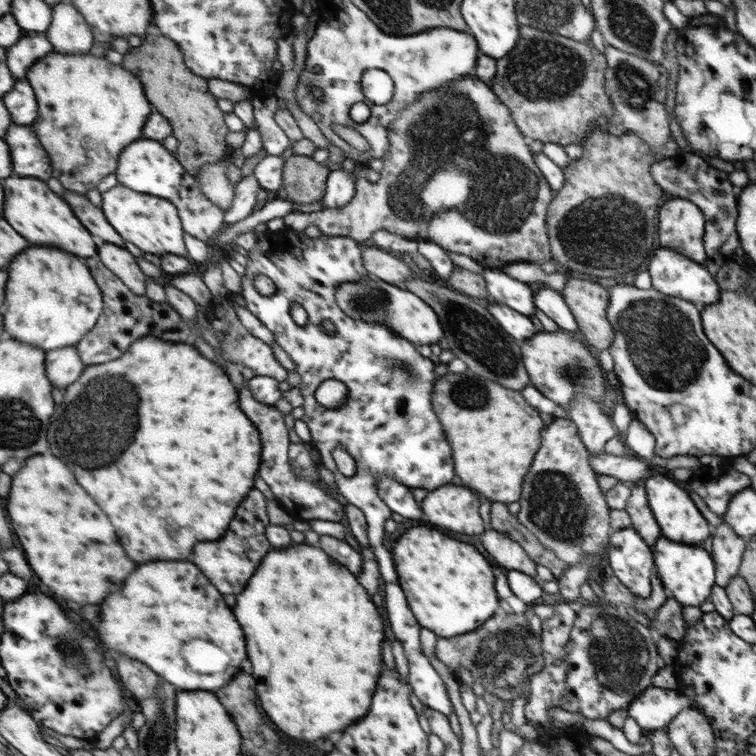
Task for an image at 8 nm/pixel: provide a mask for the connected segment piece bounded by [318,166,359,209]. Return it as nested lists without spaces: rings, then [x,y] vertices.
[[[336,166],[329,174],[327,189],[325,189],[324,197],[318,201],[318,204],[323,206],[323,209],[345,206],[354,196],[354,182],[356,182],[358,169],[355,168],[353,173],[347,173]]]

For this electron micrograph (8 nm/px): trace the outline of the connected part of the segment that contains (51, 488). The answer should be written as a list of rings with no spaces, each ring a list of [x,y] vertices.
[[[41,454],[41,456],[29,458],[27,464],[19,470],[19,474],[13,476],[13,486],[11,486],[11,494],[9,494],[9,518],[13,520],[13,530],[17,532],[23,548],[27,550],[25,556],[27,556],[29,564],[33,566],[33,570],[39,574],[39,578],[41,578],[55,594],[59,594],[59,596],[63,596],[63,598],[67,598],[67,600],[73,600],[73,602],[79,602],[79,604],[85,604],[85,606],[87,606],[87,604],[101,604],[111,592],[121,590],[125,578],[127,578],[131,572],[135,572],[135,568],[137,568],[137,564],[125,554],[125,550],[123,550],[123,546],[121,546],[121,542],[119,542],[119,538],[117,538],[117,532],[115,532],[111,520],[107,518],[107,514],[105,514],[105,512],[101,510],[101,506],[87,494],[87,490],[75,480],[71,468],[69,468],[65,462],[61,462],[57,456],[53,456],[53,454]]]

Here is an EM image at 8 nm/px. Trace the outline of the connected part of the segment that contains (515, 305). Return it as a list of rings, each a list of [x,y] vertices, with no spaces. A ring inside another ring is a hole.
[[[484,269],[482,277],[489,300],[527,316],[533,314],[532,294],[529,286],[505,274],[502,270]]]

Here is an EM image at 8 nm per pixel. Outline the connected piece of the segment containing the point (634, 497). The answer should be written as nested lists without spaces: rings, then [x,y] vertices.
[[[632,484],[630,486],[631,492],[627,497],[624,511],[629,515],[630,526],[640,533],[645,544],[648,544],[649,548],[651,548],[651,545],[663,534],[660,532],[660,526],[648,506],[648,500],[645,500],[645,492],[643,492],[642,485]]]

